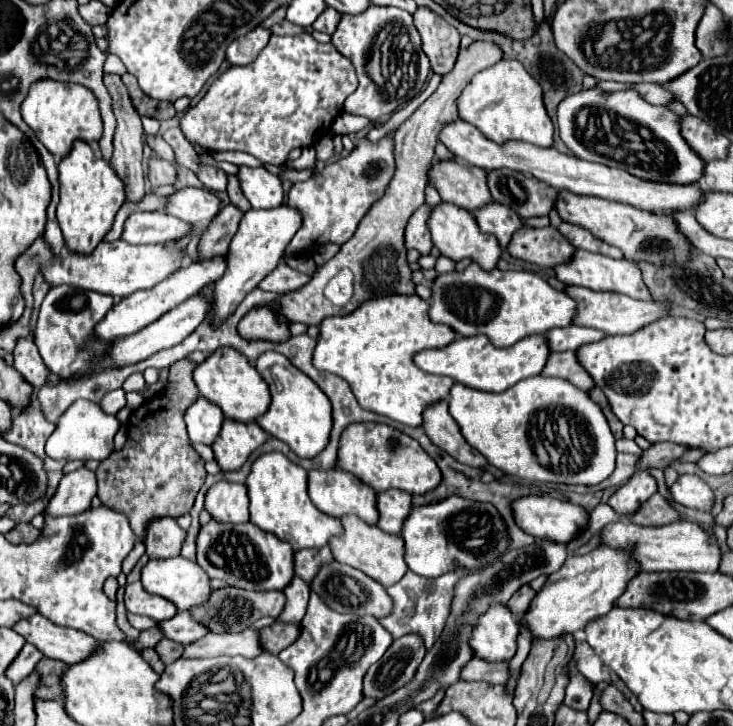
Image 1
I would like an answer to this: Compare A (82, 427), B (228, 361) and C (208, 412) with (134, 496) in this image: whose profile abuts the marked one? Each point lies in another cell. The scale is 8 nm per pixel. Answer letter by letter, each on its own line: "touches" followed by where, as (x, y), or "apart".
A: touches (108, 456)
B: touches (194, 381)
C: touches (184, 421)

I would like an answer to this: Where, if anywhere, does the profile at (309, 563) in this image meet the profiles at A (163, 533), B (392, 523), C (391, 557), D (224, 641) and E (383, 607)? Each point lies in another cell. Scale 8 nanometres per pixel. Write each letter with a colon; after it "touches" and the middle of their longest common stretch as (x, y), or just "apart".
A: apart
B: apart
C: touches (331, 553)
D: apart
E: touches (320, 569)

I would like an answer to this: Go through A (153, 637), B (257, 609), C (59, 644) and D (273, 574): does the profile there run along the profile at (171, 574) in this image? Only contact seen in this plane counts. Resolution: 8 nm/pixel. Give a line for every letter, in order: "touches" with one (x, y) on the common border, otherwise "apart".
A: apart
B: touches (202, 601)
C: apart
D: touches (202, 569)

